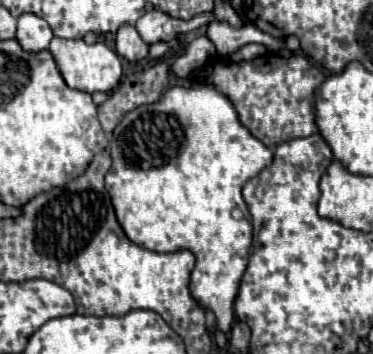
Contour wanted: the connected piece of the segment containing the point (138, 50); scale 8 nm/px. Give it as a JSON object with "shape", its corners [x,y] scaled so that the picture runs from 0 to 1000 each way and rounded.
{"shape":[[[327,71],[327,82],[316,82],[311,144],[343,172],[381,172],[397,161],[397,127],[381,116],[359,71]]]}

